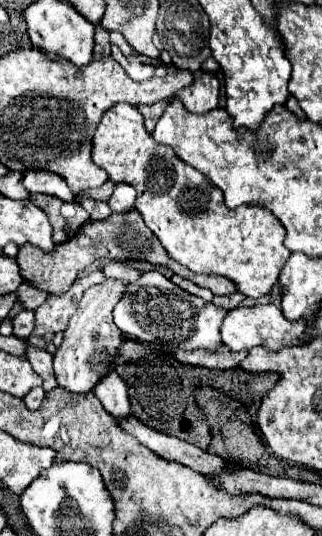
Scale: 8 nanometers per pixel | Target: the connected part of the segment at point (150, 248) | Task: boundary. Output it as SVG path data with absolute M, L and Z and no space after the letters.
M130 209L126 213L112 213L108 219L102 219L102 221L86 221L86 225L82 225L82 229L74 235L74 239L64 241L62 245L56 245L54 253L42 253L42 249L34 249L34 245L22 245L18 251L18 257L16 257L22 277L46 293L68 291L70 285L74 283L74 279L78 277L78 273L84 271L96 259L148 261L152 265L162 265L162 267L172 269L176 275L182 275L182 277L194 281L196 285L210 289L214 295L230 295L230 293L238 291L234 287L234 283L226 277L192 273L184 265L174 261L166 253L166 249L162 247L158 237L154 237L154 233L146 227L146 223L142 221L142 215L136 209Z

